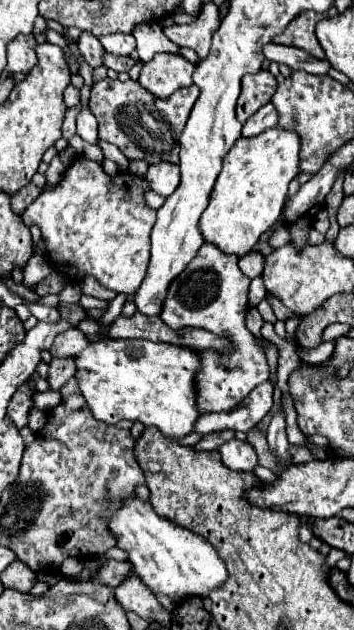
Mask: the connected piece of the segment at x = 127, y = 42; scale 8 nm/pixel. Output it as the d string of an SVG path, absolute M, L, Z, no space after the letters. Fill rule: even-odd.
M109 34L109 36L101 36L99 42L109 54L129 56L135 50L135 38L131 34Z

